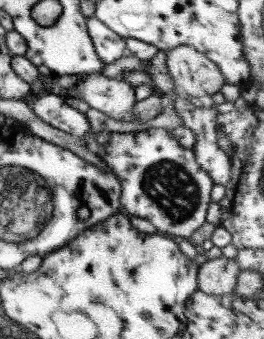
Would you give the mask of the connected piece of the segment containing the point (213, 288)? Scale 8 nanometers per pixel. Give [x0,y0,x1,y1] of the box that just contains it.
[197,256,239,296]

